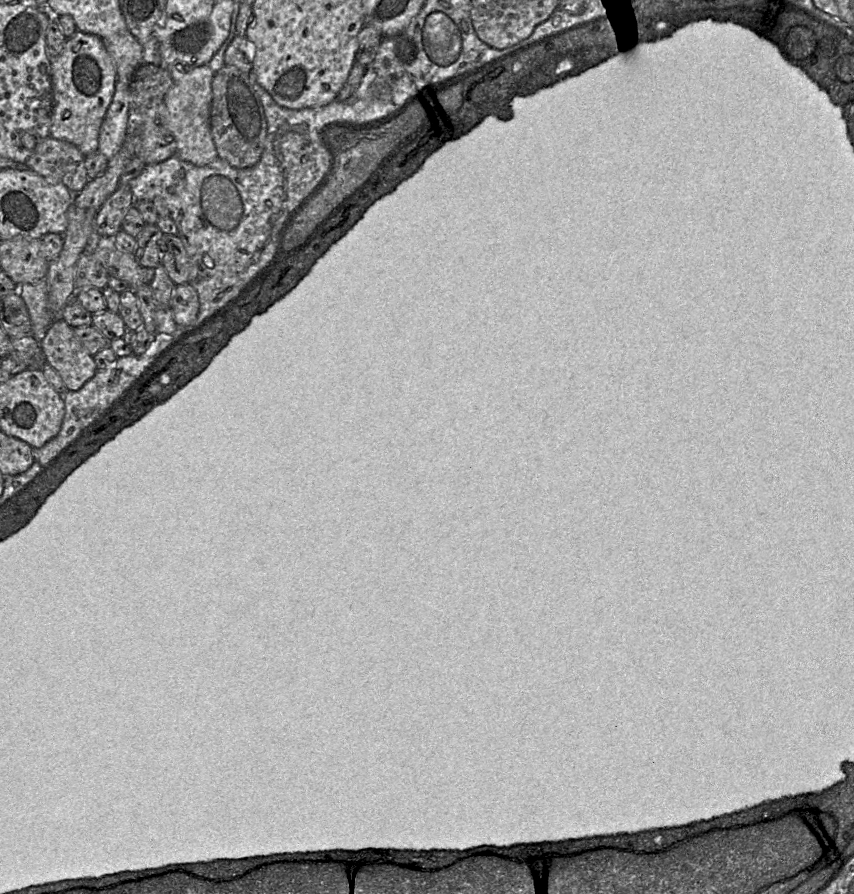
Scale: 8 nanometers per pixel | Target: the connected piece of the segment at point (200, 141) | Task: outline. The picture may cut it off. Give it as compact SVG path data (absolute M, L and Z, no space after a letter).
M209 64L196 68L170 66L173 84L158 111L157 122L169 130L176 141L176 155L195 166L205 166L218 157L211 132L212 81L215 72Z

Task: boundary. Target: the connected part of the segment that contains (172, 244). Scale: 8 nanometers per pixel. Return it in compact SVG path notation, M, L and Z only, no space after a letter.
M164 234L161 248L161 263L175 285L188 283L190 260L178 235Z

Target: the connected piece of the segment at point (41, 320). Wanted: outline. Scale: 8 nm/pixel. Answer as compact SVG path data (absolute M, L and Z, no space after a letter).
M45 281L25 283L18 290L23 298L31 321L31 335L40 343L51 323L59 317L55 315L48 302L48 289Z

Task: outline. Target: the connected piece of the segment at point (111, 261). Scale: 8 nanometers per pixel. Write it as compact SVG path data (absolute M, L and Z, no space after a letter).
M96 236L89 248L111 277L117 277L136 289L145 284L143 267L135 254L121 250L112 237Z

